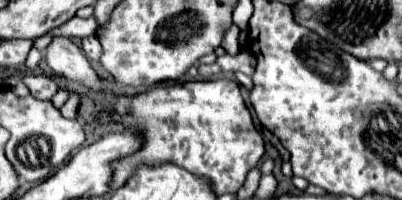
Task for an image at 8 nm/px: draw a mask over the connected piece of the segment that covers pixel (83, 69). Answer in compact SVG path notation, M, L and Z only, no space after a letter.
M53 36L51 44L45 48L45 60L53 72L63 74L73 82L81 82L91 90L103 90L101 78L91 68L83 50L71 38Z

